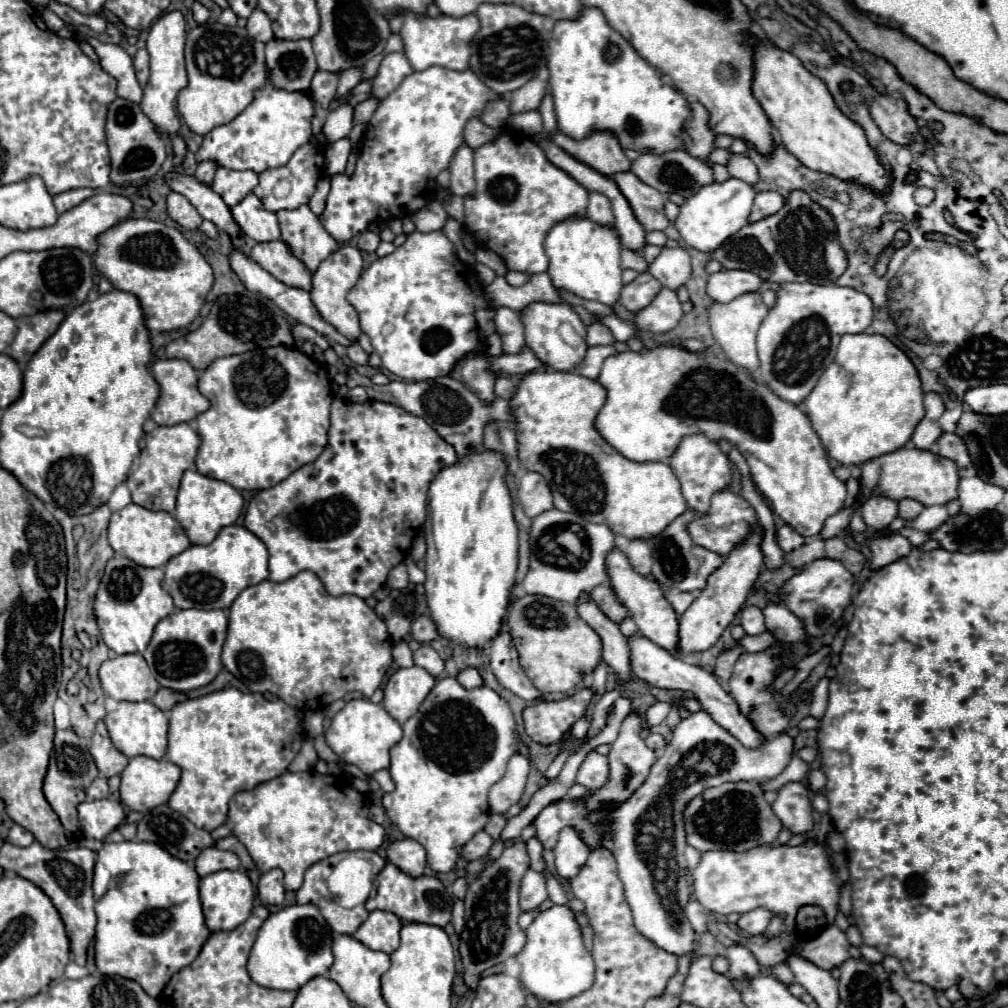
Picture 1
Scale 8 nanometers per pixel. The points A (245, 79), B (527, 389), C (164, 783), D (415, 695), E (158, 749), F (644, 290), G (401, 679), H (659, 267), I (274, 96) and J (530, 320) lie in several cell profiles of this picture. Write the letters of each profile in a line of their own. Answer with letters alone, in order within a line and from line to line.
A
B
C
D G
E
F
H
I
J

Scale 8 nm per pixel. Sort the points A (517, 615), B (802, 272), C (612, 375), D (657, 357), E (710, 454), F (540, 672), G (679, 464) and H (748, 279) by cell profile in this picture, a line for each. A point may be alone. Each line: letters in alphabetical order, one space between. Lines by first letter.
A F
B
C D
E G
H

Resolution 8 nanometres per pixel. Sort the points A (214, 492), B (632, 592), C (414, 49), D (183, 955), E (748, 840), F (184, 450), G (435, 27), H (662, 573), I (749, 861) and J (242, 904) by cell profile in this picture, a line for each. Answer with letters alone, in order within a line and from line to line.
A
B
C G
D
E
F
H
I
J

